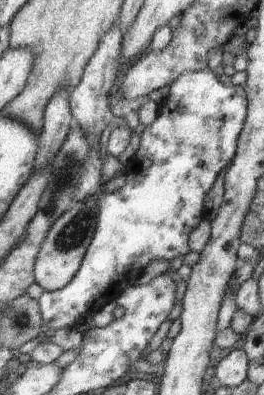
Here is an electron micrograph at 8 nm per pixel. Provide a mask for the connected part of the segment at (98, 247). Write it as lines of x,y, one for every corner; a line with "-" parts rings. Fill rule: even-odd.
202,69
201,71
183,72
171,85
170,95
159,104
159,115
152,124
145,126
144,131
140,135
140,147
137,150
137,155
134,156
133,162
130,162
130,168
138,168
136,172
132,170
130,174
126,174
126,184
121,190
114,193
97,194
97,221
94,236
92,237
90,246
87,248
83,256
80,268
70,282
57,291
44,291
42,296
37,300
39,304
40,314
43,322
49,328
50,334
53,334
59,328
77,328
77,324
83,321
86,315
93,316
105,304
115,301
117,296
126,288
137,284
138,278
141,276
144,268
152,262
152,260
174,260
185,256
189,252
188,236
202,222
202,210
204,208
204,196
212,188
216,177
234,158
239,134
242,132
243,124
247,115
247,94
243,87
238,85
224,85
219,77
217,77
210,69

